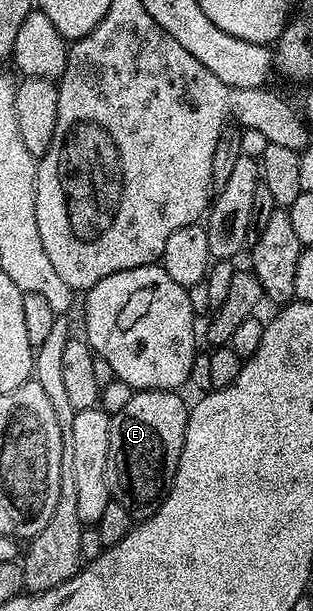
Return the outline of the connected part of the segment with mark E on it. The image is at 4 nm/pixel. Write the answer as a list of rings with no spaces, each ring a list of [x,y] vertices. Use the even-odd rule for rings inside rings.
[[[145,389],[132,392],[127,406],[122,411],[111,414],[109,427],[109,459],[107,460],[107,486],[111,500],[121,503],[132,518],[151,517],[159,509],[159,504],[167,498],[167,492],[179,470],[181,447],[185,443],[188,402],[179,398],[178,392],[169,389]]]

